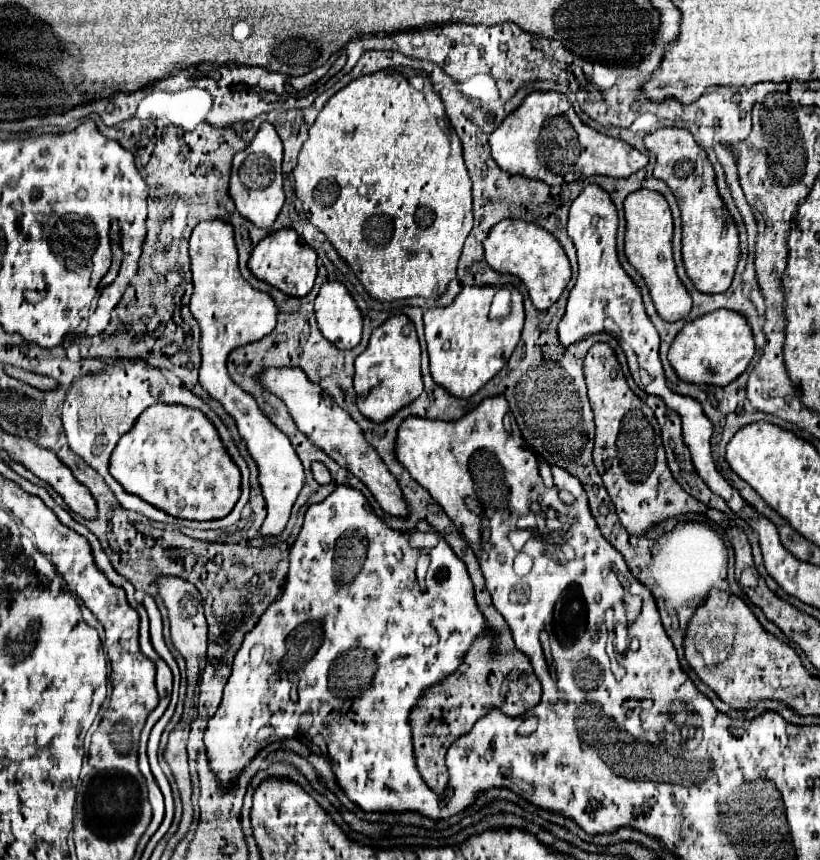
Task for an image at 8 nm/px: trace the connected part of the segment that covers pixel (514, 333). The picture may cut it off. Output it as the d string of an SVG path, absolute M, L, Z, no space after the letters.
M465 287L451 305L441 309L427 309L423 313L425 339L431 361L431 377L451 395L469 399L497 371L501 371L501 367L507 363L513 349L517 347L525 321L523 295L515 287L509 289L513 299L513 309L511 315L507 317L507 329L497 329L497 325L487 319L489 305L497 291L493 287Z

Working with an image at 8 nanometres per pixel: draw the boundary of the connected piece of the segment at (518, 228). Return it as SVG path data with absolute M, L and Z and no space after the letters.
M503 219L489 231L483 241L483 249L487 263L495 271L517 275L525 283L529 297L537 309L549 309L549 305L561 297L571 279L571 265L563 247L549 231L535 223L521 219Z

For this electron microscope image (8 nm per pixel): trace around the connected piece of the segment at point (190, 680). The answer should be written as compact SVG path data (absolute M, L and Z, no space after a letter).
M157 575L155 579L159 587L159 595L165 601L165 607L169 611L169 621L171 621L171 639L175 649L185 657L187 661L187 697L185 697L185 711L193 713L195 711L195 687L197 681L205 669L205 653L207 653L207 623L203 617L203 599L201 593L195 589L185 579L171 577L171 575Z

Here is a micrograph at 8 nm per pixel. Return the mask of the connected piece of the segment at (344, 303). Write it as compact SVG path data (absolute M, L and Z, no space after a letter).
M327 281L315 299L315 317L321 333L339 349L353 349L361 341L363 315L339 281Z

